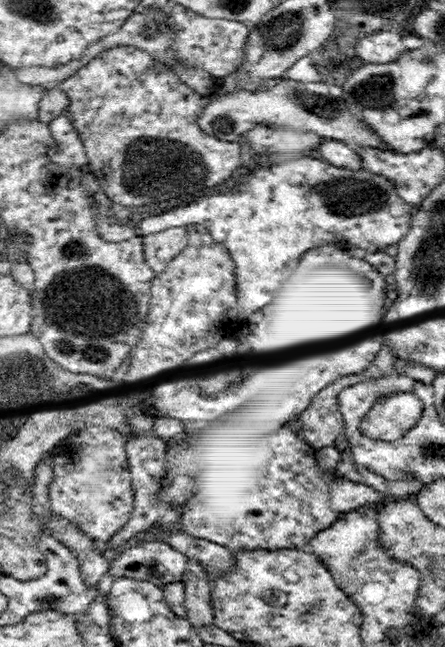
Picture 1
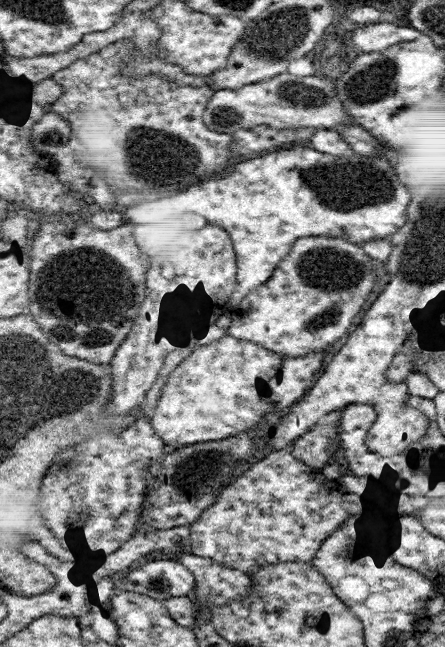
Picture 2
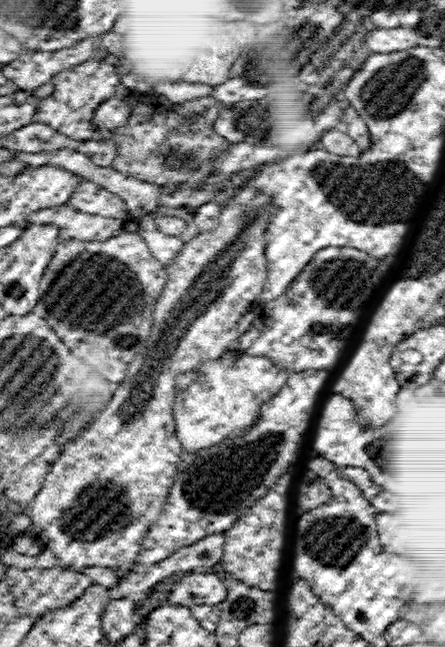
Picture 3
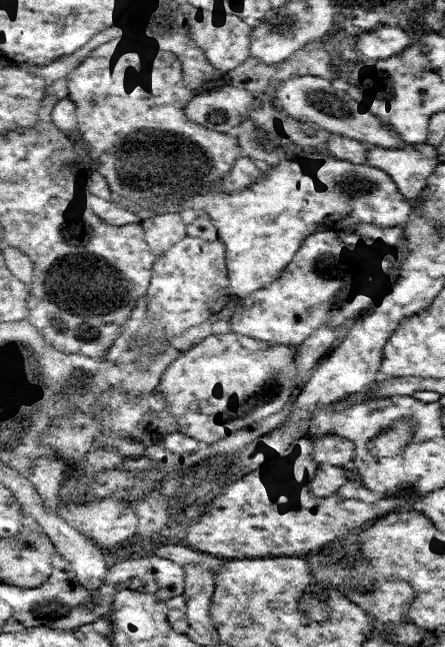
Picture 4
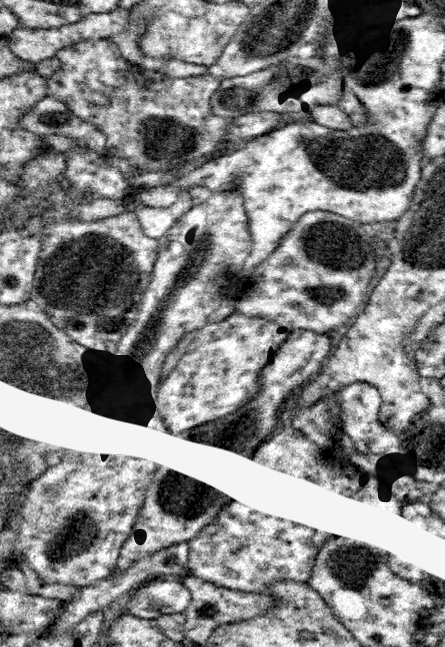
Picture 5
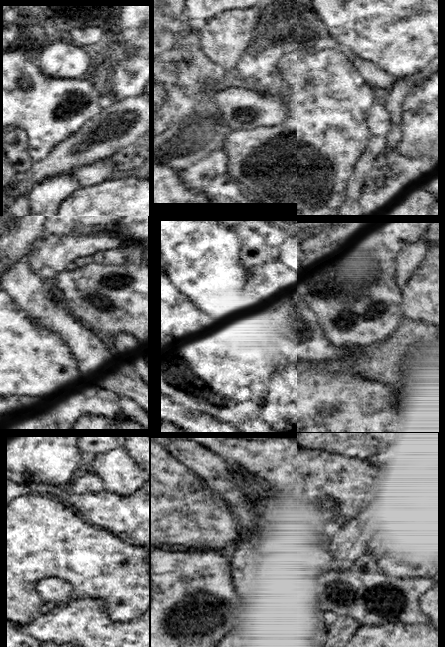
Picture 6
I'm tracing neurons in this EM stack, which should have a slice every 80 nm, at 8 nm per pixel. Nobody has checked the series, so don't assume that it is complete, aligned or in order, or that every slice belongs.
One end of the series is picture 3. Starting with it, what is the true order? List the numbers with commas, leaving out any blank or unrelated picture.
3, 5, 2, 1, 4, 6

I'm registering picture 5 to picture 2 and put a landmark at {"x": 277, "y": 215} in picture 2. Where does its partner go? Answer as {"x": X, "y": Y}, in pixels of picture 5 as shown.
{"x": 287, "y": 188}

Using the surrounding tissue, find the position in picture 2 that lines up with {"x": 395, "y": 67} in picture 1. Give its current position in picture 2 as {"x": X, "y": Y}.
{"x": 393, "y": 59}

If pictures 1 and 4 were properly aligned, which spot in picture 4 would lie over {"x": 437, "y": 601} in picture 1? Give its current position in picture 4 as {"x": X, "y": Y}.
{"x": 439, "y": 610}

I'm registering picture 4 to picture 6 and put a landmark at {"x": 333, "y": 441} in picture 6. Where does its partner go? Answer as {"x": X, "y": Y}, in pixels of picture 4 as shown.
{"x": 97, "y": 453}

